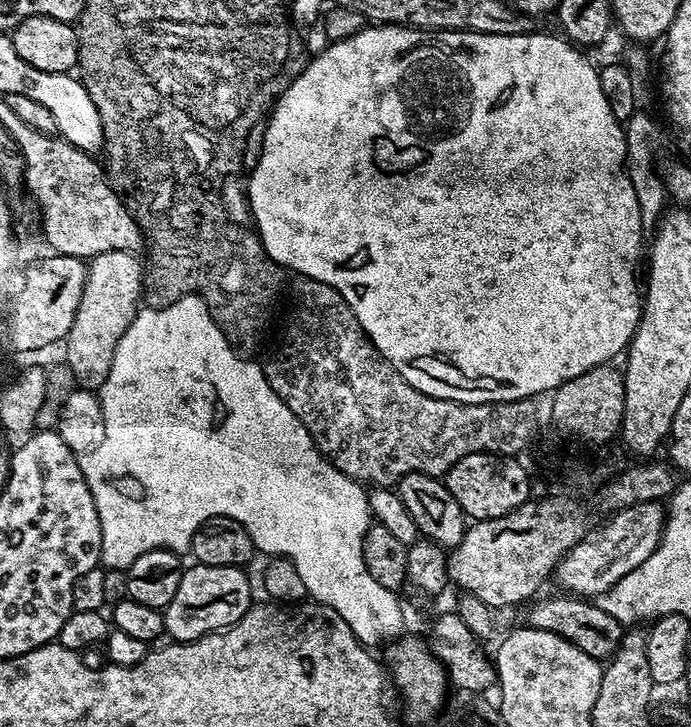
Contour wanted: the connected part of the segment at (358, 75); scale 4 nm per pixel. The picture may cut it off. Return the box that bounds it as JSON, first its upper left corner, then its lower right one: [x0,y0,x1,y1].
[246,24,642,404]

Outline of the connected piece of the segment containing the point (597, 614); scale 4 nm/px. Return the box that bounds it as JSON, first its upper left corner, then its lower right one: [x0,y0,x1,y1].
[527,594,626,662]

